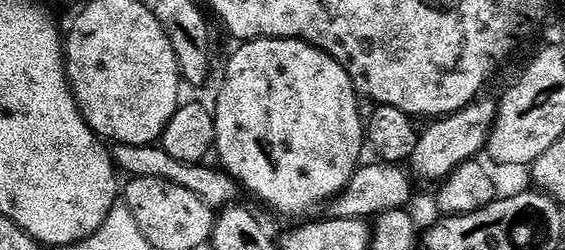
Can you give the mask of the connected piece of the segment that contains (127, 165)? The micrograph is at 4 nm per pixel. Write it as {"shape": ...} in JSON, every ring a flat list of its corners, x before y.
{"shape":[[117,144,112,149,111,155,122,173,130,172,133,176,150,176,150,181,178,184,191,194,199,197,205,205,214,210,229,208,240,198,243,188,228,171,220,172,217,166,204,166,202,164,188,164,181,160,180,155,172,151,164,152,161,146,136,148,130,144]]}

